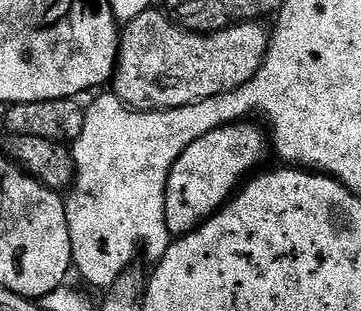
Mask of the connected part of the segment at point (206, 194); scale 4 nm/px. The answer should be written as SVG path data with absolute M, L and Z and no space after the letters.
M243 121L216 129L188 145L188 149L178 158L173 171L170 172L170 186L166 189L167 218L175 232L196 231L210 216L218 214L231 202L232 196L239 190L243 180L255 170L253 167L265 157L266 139L262 136L261 129L253 127L252 124L253 122Z

